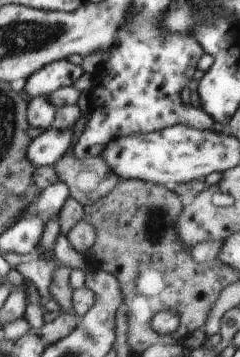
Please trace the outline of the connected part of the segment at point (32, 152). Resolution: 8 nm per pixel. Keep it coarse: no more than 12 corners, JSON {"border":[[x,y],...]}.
{"border":[[51,127],[31,140],[27,160],[54,166],[67,154],[73,129]]}

